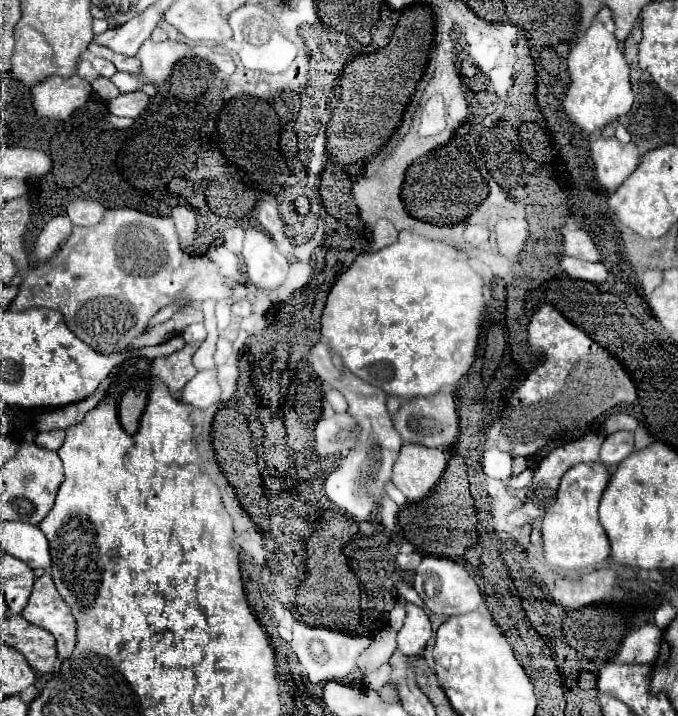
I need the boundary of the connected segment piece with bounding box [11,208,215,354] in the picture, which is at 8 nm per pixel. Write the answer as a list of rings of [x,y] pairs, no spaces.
[[[107,210],[103,220],[93,228],[75,226],[63,248],[39,268],[19,266],[23,274],[23,286],[15,296],[13,310],[29,308],[53,308],[63,314],[69,330],[79,336],[85,344],[103,354],[121,352],[137,338],[159,312],[159,308],[173,304],[181,298],[191,298],[191,306],[201,298],[213,296],[213,266],[203,258],[193,258],[179,248],[177,232],[171,218],[147,216],[135,210]]]

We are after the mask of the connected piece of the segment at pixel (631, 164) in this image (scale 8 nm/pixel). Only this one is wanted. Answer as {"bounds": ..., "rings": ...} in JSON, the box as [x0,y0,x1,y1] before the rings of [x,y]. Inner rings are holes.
{"bounds":[591,136,641,184],"rings":[[[591,136],[591,160],[599,184],[621,184],[639,166],[641,152],[633,144],[621,146],[615,136]]]}

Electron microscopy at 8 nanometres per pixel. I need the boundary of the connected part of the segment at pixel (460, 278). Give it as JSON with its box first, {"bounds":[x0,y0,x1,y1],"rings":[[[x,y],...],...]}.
{"bounds":[321,230,487,398],"rings":[[[403,230],[397,238],[397,242],[393,242],[391,246],[373,252],[373,254],[361,254],[357,256],[357,260],[351,264],[351,268],[347,268],[335,282],[335,286],[331,288],[329,296],[327,296],[327,304],[323,308],[323,316],[321,316],[321,336],[327,340],[329,348],[335,350],[335,354],[345,358],[347,356],[347,369],[352,373],[379,386],[381,390],[385,390],[387,394],[399,396],[399,398],[417,398],[417,396],[431,396],[435,392],[439,392],[443,386],[453,386],[457,384],[467,370],[471,368],[475,354],[477,354],[477,344],[479,344],[479,336],[483,332],[483,322],[487,316],[487,308],[485,308],[485,300],[483,300],[483,278],[469,266],[469,262],[459,258],[459,250],[449,244],[449,242],[441,242],[441,240],[429,240],[425,236],[413,234]]]}

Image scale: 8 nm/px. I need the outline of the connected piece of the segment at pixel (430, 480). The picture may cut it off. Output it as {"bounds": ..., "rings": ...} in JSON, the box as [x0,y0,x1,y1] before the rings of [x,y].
{"bounds":[393,444,445,502],"rings":[[[403,444],[393,466],[393,484],[407,496],[407,500],[417,502],[437,484],[445,466],[445,452],[417,444]]]}

